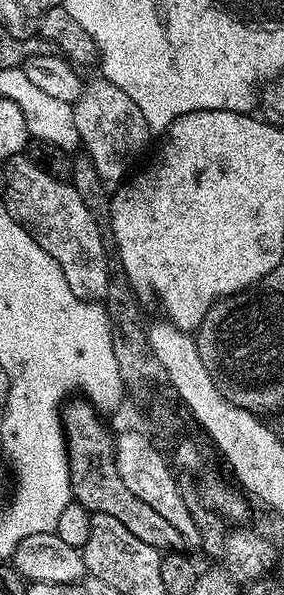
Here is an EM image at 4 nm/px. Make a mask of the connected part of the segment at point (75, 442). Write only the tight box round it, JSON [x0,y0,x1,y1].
[60,397,182,553]

